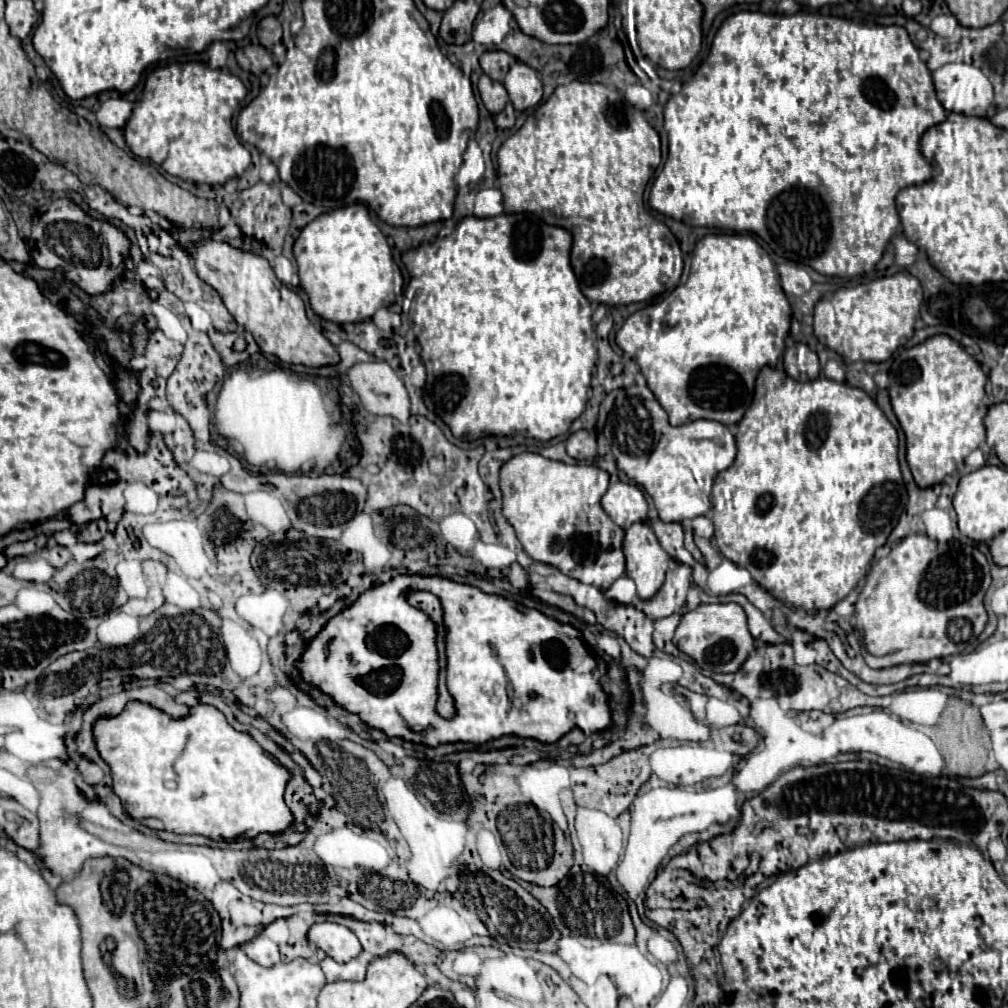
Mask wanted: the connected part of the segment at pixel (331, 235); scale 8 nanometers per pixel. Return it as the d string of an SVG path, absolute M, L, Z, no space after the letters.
M351 204L329 214L321 214L307 224L293 246L299 266L301 288L309 296L311 310L329 322L365 322L402 293L404 280L391 256L387 238L369 218L363 204Z

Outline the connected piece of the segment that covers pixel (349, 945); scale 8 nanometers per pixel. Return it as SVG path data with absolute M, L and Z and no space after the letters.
M321 922L311 926L309 940L337 962L349 962L363 952L359 938L349 928L335 922Z

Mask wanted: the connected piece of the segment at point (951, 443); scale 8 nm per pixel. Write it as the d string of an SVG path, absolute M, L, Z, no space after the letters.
M937 334L927 338L925 342L903 350L891 364L889 370L889 398L893 412L905 432L907 440L907 464L919 488L931 488L941 484L945 476L953 474L955 468L985 442L985 426L983 416L987 414L985 404L985 384L987 374L981 364L965 352L961 344L945 334Z

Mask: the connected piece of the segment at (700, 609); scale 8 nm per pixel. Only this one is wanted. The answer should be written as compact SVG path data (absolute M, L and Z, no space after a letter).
M699 604L695 610L689 610L675 630L673 644L691 656L701 670L723 674L737 672L755 650L753 636L747 630L747 616L739 604Z

